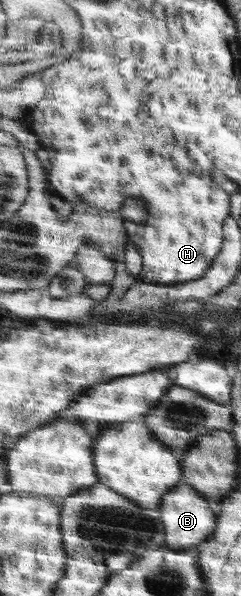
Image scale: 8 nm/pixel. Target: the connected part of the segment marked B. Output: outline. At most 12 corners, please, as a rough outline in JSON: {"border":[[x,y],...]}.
{"border":[[184,483],[158,509],[165,546],[193,549],[211,537],[217,516]]}

